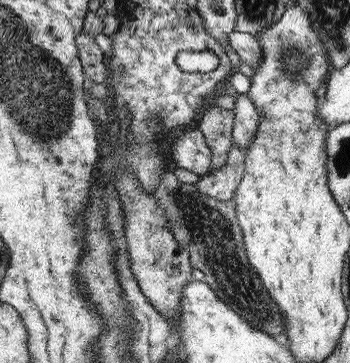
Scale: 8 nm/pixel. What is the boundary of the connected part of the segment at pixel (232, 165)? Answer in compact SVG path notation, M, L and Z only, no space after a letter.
M232 141L226 163L217 170L202 175L196 183L197 189L213 199L232 204L239 182L244 176L245 161L242 149Z

